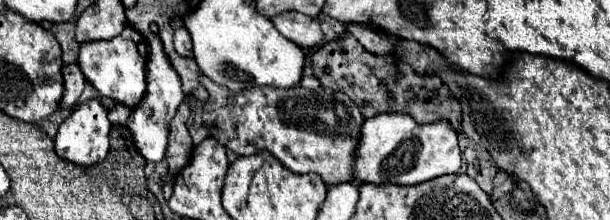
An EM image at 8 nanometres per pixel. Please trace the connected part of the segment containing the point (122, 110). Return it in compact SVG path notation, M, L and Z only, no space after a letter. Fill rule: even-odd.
M117 104L109 109L108 119L112 125L125 125L133 108L123 104Z

